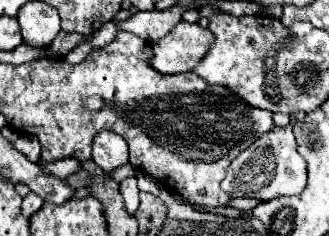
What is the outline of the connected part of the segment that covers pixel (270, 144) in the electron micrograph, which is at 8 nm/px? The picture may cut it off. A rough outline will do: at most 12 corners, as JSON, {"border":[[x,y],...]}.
{"border":[[274,126],[228,166],[230,196],[300,194],[306,160]]}

